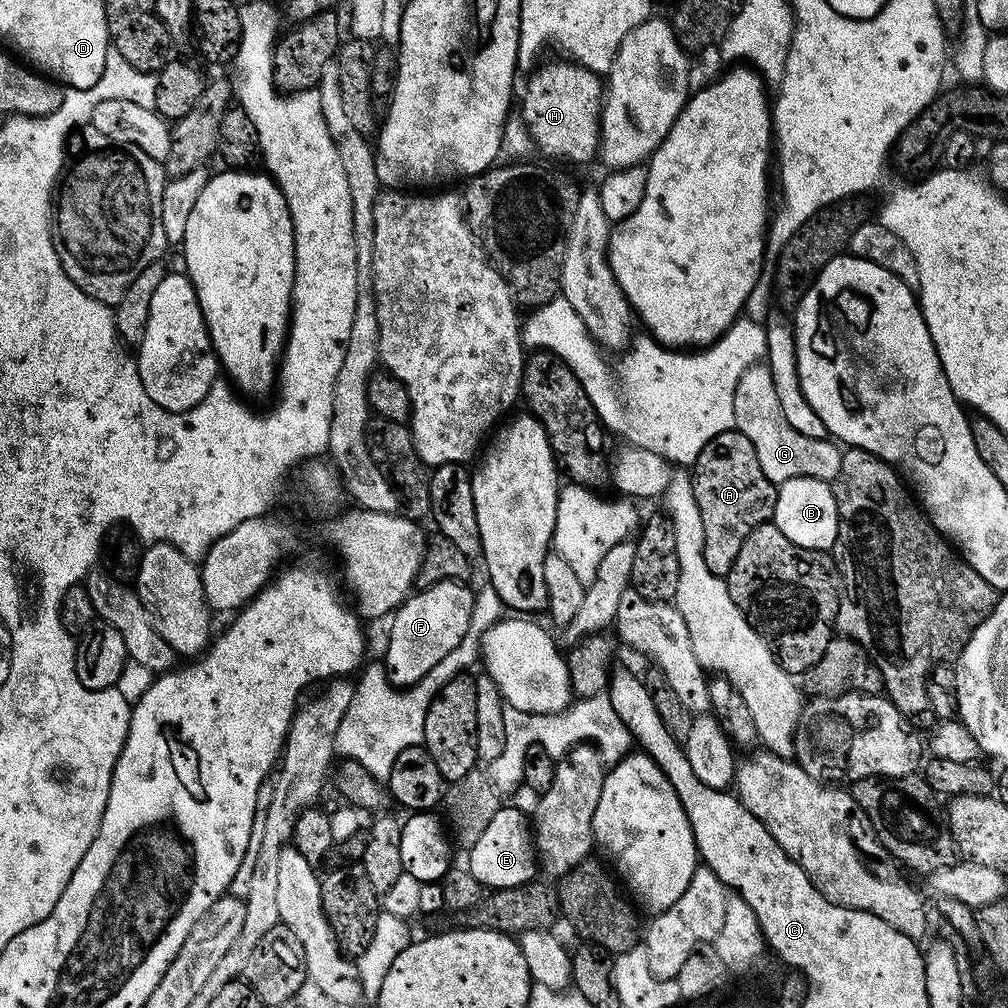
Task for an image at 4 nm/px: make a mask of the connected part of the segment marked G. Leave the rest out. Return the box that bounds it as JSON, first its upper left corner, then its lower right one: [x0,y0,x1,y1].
[734,363,842,486]

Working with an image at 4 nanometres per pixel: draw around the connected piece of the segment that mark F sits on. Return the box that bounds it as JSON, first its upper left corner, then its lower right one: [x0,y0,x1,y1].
[382,580,473,689]

